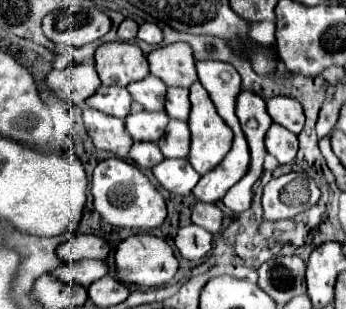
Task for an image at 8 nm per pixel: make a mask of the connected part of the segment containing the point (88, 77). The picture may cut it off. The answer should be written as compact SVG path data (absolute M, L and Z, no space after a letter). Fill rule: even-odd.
M92 63L70 65L64 71L52 69L46 77L46 85L56 95L64 97L74 105L84 105L88 97L92 97L100 87L100 77Z

